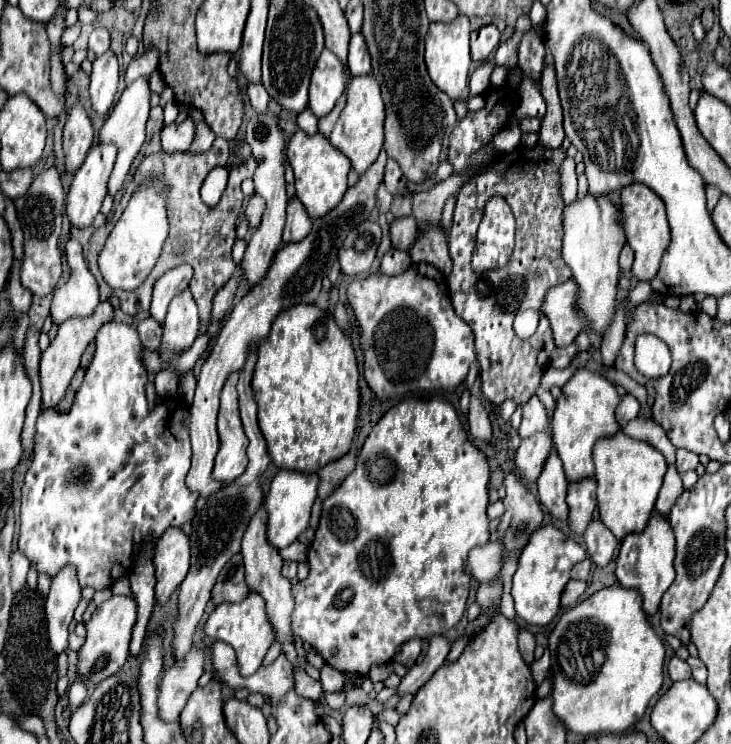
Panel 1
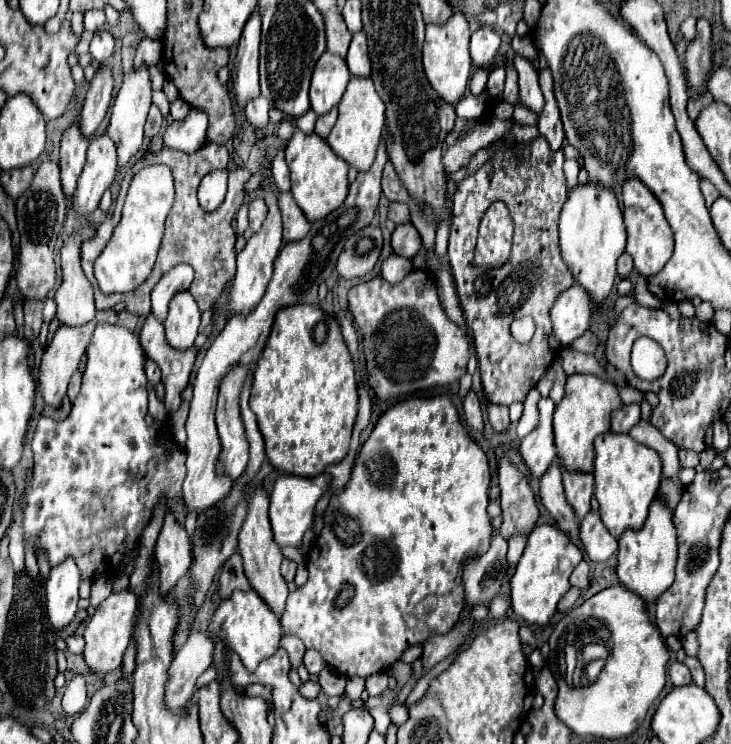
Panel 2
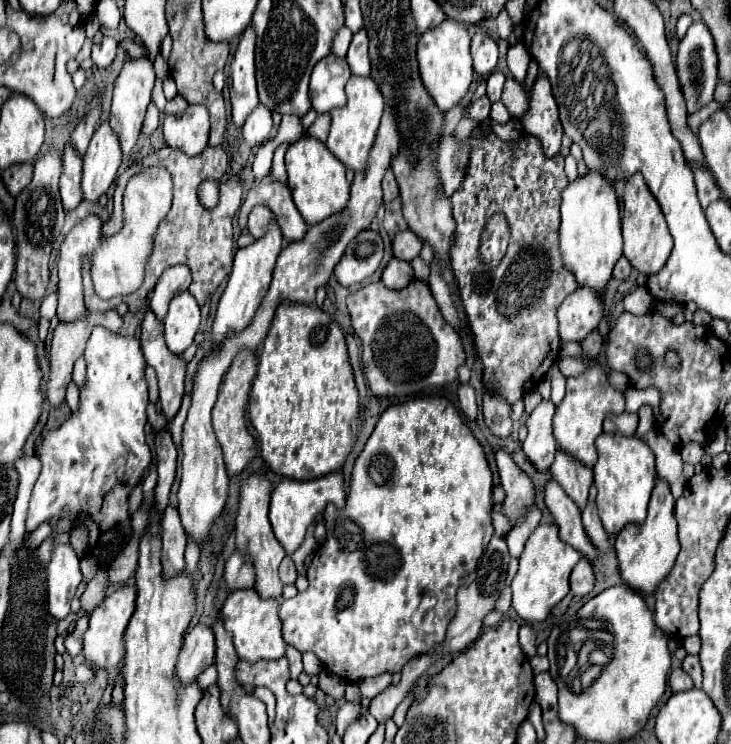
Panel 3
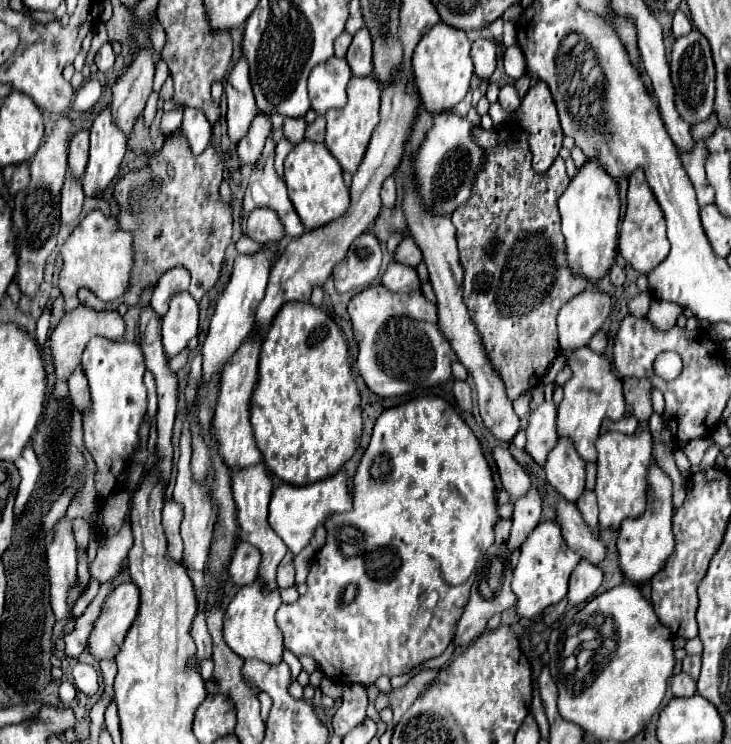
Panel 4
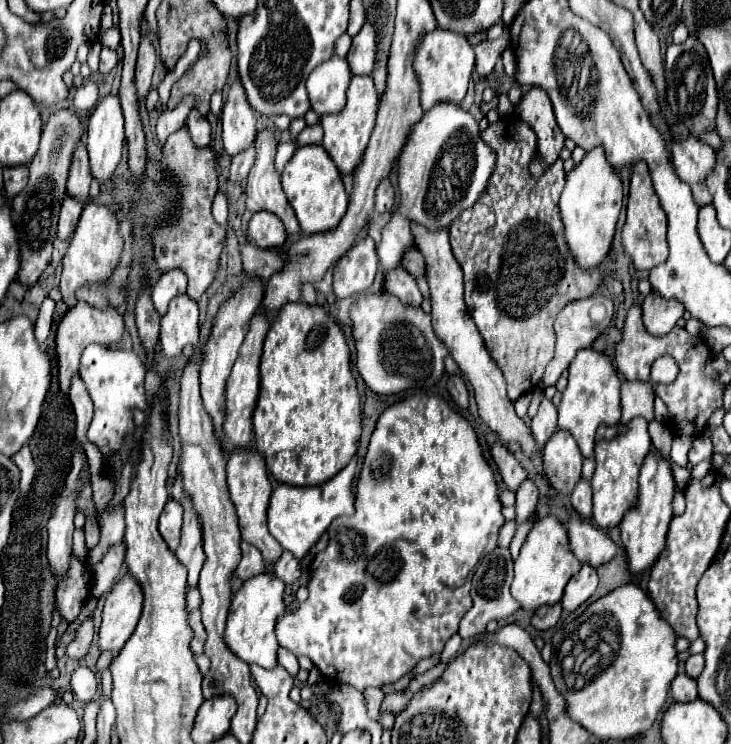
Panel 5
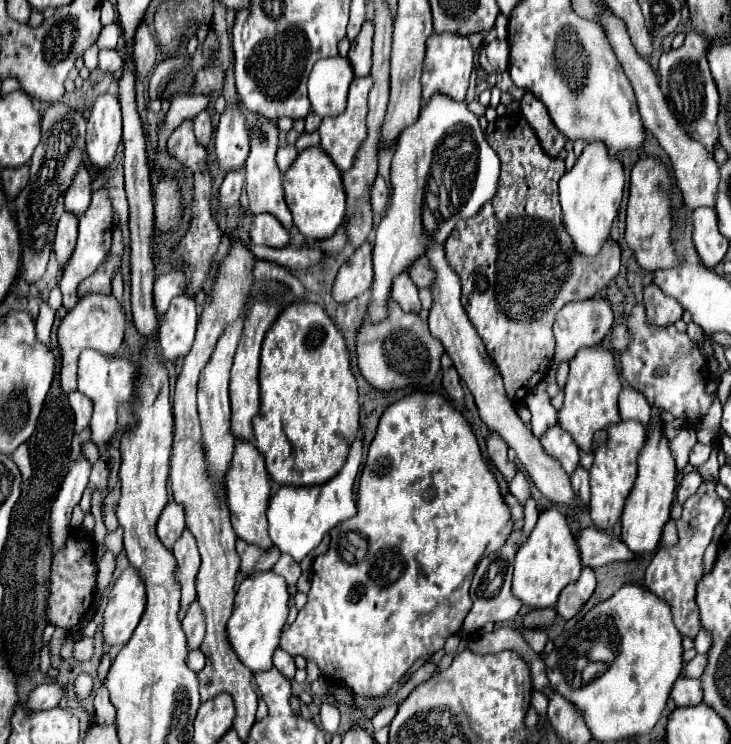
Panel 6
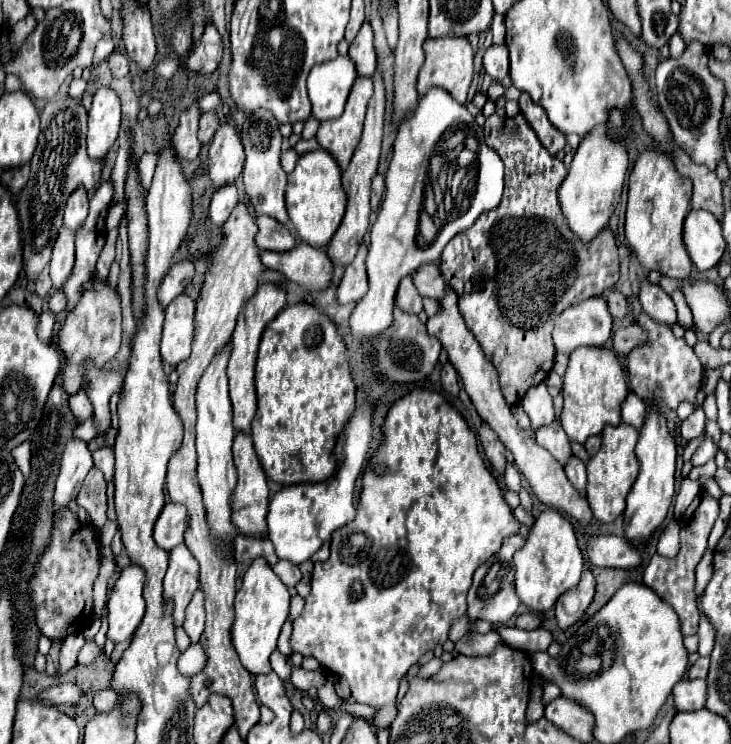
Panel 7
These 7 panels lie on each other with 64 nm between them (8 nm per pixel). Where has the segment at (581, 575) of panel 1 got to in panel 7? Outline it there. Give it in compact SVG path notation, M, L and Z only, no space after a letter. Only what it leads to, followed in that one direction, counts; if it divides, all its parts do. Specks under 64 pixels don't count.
M586 568L584 574L582 574L580 584L578 584L572 592L564 592L564 596L560 596L560 600L558 600L556 606L554 606L554 612L556 612L558 626L560 626L562 630L568 630L572 624L576 624L576 622L584 616L584 612L586 612L588 606L592 604L594 588L596 588L594 576L592 576L592 572Z

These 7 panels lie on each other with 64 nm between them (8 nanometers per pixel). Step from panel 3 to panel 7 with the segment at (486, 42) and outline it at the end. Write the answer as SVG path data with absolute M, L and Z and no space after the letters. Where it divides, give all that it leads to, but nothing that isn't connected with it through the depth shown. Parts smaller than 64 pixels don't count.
M506 44L490 46L484 52L484 70L496 82L500 82L500 80L504 80L508 76L508 72L510 72L510 60L508 60L508 48L506 48Z

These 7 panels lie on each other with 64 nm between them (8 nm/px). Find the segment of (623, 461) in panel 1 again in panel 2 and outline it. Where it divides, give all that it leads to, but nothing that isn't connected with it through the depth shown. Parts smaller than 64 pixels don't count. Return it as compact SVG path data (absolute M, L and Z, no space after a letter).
M600 434L596 446L596 500L600 504L600 518L608 532L618 538L626 528L640 530L648 518L650 500L660 488L660 456L656 450L632 440L628 434Z

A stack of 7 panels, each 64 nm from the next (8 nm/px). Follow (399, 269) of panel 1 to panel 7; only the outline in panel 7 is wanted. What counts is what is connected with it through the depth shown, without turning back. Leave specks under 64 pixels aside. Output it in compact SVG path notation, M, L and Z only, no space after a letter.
M410 276L400 282L400 288L396 292L396 306L404 312L410 312L410 314L422 312L422 296L416 292Z

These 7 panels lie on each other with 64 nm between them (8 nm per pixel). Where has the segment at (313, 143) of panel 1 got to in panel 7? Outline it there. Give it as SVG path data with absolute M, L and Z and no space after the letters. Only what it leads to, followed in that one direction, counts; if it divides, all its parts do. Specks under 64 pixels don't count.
M314 150L300 156L292 174L288 174L288 188L286 188L286 210L288 216L300 236L302 242L314 248L326 248L338 230L338 224L344 218L346 210L346 194L340 182L340 166L336 164L334 156L324 150Z

